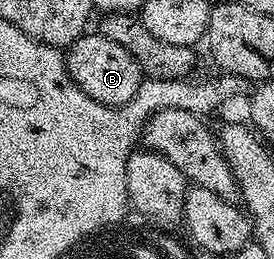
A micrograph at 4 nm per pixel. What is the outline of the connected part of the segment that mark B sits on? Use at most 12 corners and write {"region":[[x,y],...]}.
{"region":[[82,34],[64,55],[99,104],[125,106],[143,75],[127,48]]}

